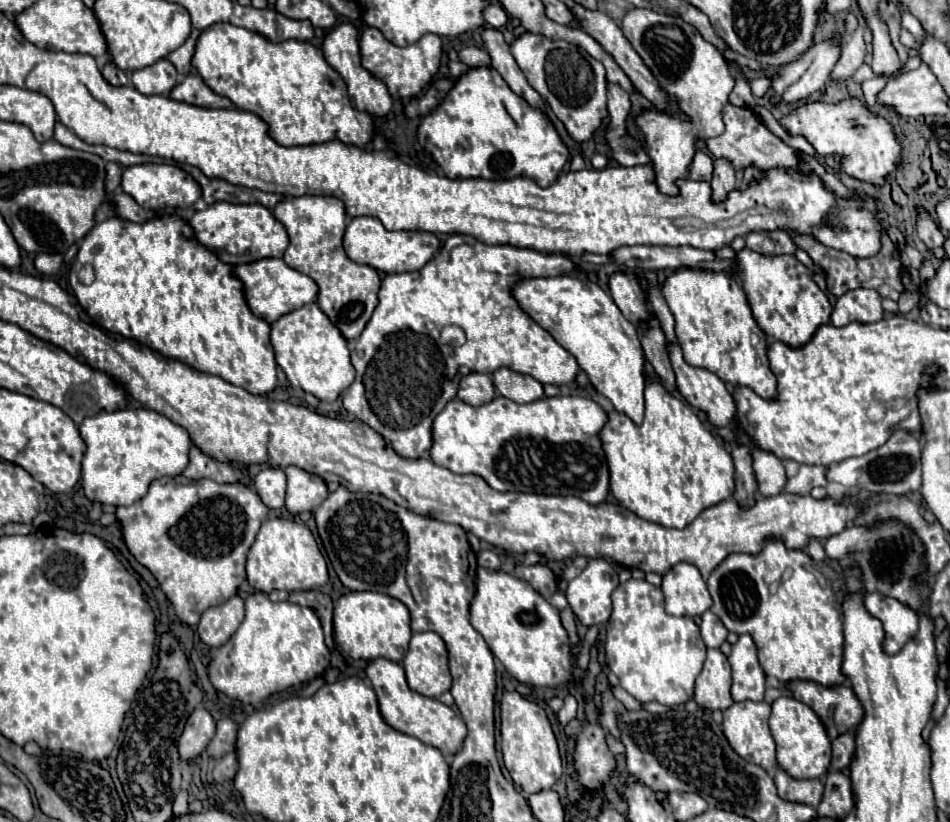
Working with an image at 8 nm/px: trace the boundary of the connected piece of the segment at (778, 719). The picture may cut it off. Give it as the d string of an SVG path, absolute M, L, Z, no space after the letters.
M779 697L773 703L773 713L769 717L769 727L773 729L773 739L777 743L777 765L793 779L819 779L829 771L829 737L821 719L801 701L793 697Z

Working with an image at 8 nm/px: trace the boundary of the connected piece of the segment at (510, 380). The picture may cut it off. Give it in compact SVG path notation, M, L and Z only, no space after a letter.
M499 367L493 373L493 383L503 397L517 403L531 403L543 397L543 385L537 379L533 379L531 375L517 373L509 367Z

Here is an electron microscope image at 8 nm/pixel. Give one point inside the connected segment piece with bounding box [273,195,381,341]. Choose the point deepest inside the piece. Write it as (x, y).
(348, 292)

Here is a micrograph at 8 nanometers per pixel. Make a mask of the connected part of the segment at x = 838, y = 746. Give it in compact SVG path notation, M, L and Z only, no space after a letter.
M853 731L843 733L833 741L833 759L831 759L831 769L847 769L851 765L855 753L855 735Z

